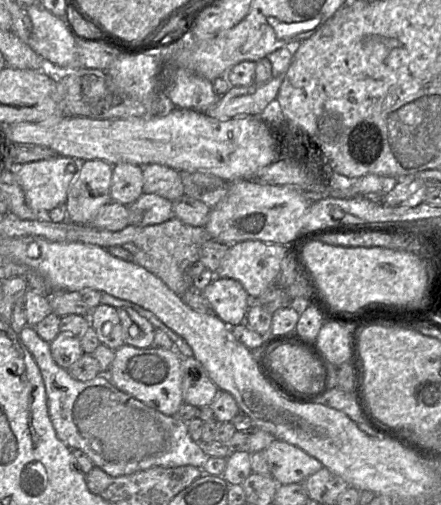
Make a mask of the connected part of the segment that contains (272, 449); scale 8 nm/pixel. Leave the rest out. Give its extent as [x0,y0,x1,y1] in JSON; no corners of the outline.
[262,439,323,485]

